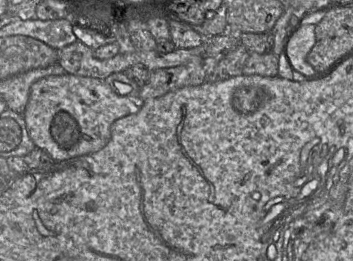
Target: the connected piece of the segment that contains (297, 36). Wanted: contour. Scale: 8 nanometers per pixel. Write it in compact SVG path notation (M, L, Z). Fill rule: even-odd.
M315 24L298 26L288 37L284 48L293 69L308 78L318 75L307 61L307 55L315 44L315 27Z

